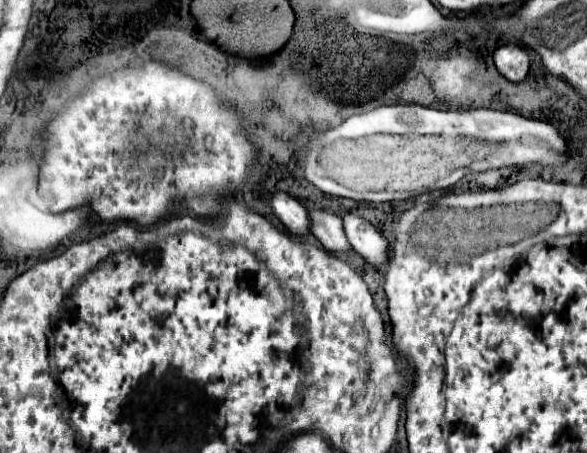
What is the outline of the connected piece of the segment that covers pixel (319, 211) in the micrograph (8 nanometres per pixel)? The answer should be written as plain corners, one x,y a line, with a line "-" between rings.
308,206
306,210
310,216
310,232
322,242
322,246
328,252
350,250
350,244
346,240
340,216
328,212
326,208
316,208
316,206

